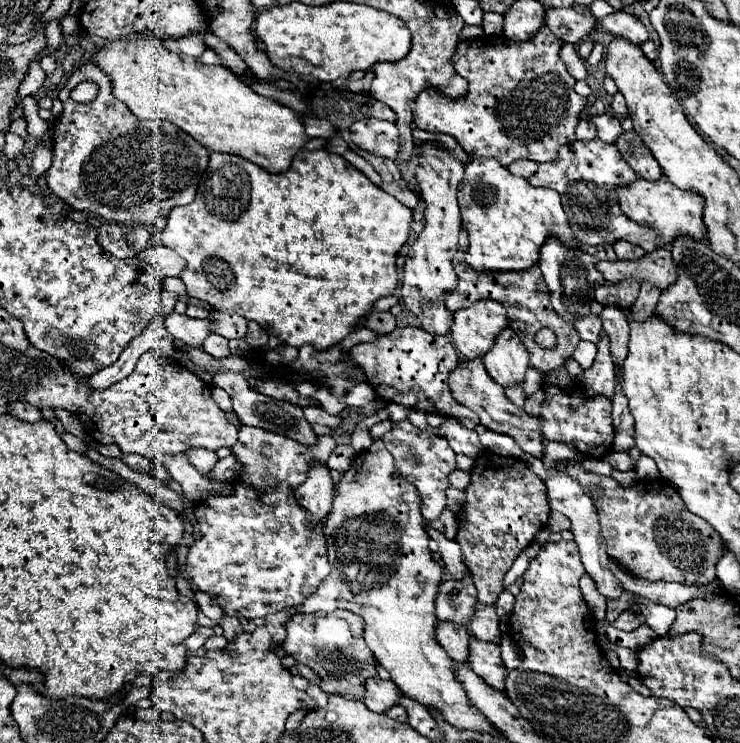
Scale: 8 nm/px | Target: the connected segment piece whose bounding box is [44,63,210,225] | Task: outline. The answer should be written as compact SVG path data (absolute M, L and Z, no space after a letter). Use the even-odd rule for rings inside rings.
M84 63L80 69L76 69L72 77L66 81L66 85L60 89L58 99L62 101L64 111L50 127L54 157L52 157L50 169L44 173L50 191L58 199L68 203L76 211L92 211L100 215L104 221L124 223L124 225L130 225L130 223L154 225L160 219L164 219L172 207L192 203L200 177L206 171L208 159L210 159L210 151L202 147L196 139L192 139L192 135L180 131L176 125L168 121L144 121L134 117L124 103L114 99L110 79L94 63ZM80 81L98 83L100 93L92 103L80 105L70 99L72 87L78 85ZM108 145L114 147L114 153L112 155L100 153L100 151L108 151L110 149Z

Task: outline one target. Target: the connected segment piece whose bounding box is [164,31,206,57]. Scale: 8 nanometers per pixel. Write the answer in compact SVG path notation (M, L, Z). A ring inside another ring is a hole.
M200 31L200 33L192 33L192 35L188 35L188 37L182 37L182 39L170 39L170 37L166 37L164 39L164 45L170 49L170 51L182 51L182 53L190 53L190 55L200 55L200 53L204 53L204 49L206 49L206 45L204 45L204 37L202 37L204 33Z

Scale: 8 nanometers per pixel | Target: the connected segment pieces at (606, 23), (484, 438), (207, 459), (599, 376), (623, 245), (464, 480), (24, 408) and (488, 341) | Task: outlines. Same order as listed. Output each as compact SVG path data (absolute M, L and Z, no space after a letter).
M618 11L618 13L614 13L614 15L604 17L604 19L600 21L600 25L602 25L604 31L608 31L608 33L612 33L612 35L622 35L622 37L630 39L632 43L638 43L638 45L640 45L642 41L650 39L650 37L648 37L648 31L646 31L646 27L640 23L640 19L636 19L636 17L630 15L630 13L624 13L624 11Z
M486 431L484 435L480 435L480 441L482 441L482 445L488 451L498 453L498 455L504 455L504 457L528 457L528 453L522 451L518 447L518 443L512 437L508 437L508 435Z
M192 447L192 451L188 451L186 455L188 455L190 463L192 463L202 475L208 475L208 473L212 471L212 467L216 465L216 461L218 461L218 455L216 455L216 453L204 451L204 449L194 449L194 447Z
M602 331L598 345L598 355L590 369L582 373L580 385L584 387L586 395L606 395L609 399L614 397L614 363L610 355L610 339L608 333Z
M614 241L614 251L616 251L616 255L620 257L620 259L638 259L640 255L644 255L644 251L642 251L642 247L638 247L638 245L632 245L630 241Z
M454 469L454 471L448 475L448 479L450 479L450 485L452 485L452 487L458 487L458 489L466 489L468 483L470 483L468 473L466 473L466 471L460 471L460 469Z
M16 401L10 405L10 413L16 415L18 419L24 419L24 421L40 421L42 419L42 409L26 403L26 401Z
M480 299L454 313L450 339L464 359L476 359L492 347L492 339L496 339L500 329L506 325L506 307L494 299Z

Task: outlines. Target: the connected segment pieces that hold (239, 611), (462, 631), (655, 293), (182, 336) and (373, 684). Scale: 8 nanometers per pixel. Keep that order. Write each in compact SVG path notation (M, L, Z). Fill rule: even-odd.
M246 425L240 427L238 443L232 447L232 453L242 459L244 471L240 473L240 479L234 481L232 495L208 497L196 505L194 515L198 519L202 537L194 541L186 557L188 581L196 589L214 595L226 615L238 619L242 617L256 619L282 611L284 607L290 605L302 605L306 597L316 593L318 585L330 573L330 563L326 557L324 525L323 523L312 525L310 515L294 503L291 495L292 487L304 483L308 463L312 459L320 459L320 463L326 463L334 447L336 441L330 435L320 435L314 445L306 447L282 433L272 433L260 427L246 427Z
M436 621L436 641L446 649L454 661L466 661L468 657L468 631L464 625L452 621Z
M642 283L640 287L640 295L636 299L636 303L632 305L632 313L636 321L644 321L654 313L654 307L660 299L660 289L654 287L652 283Z
M170 313L166 319L166 327L174 339L196 347L200 347L202 341L212 333L210 325L210 319L194 319L180 313Z
M372 677L364 683L366 687L366 695L364 695L364 703L368 705L368 709L376 711L376 713L384 713L388 707L396 705L398 701L398 687L392 681L384 681L380 677Z

